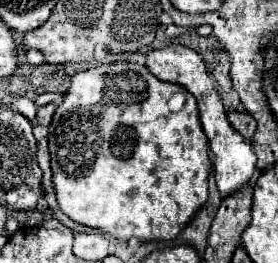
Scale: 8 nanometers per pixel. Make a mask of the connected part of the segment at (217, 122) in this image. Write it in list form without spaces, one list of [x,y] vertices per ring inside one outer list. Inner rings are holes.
[[[168,45],[168,47],[154,49],[154,51],[146,53],[146,67],[160,81],[178,83],[178,85],[186,87],[196,97],[200,121],[202,121],[202,127],[210,139],[210,151],[212,151],[212,161],[214,161],[214,179],[216,179],[222,199],[248,187],[252,183],[252,175],[256,171],[256,155],[252,151],[252,145],[246,143],[244,137],[240,137],[240,133],[236,133],[230,127],[230,123],[226,119],[226,111],[222,107],[222,99],[216,89],[216,83],[214,83],[212,75],[208,73],[202,57],[186,45]]]

